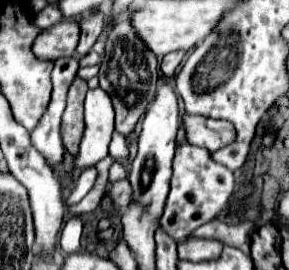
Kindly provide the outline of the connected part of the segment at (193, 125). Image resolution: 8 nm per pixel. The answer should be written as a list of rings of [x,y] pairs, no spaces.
[[[182,115],[182,127],[186,131],[186,141],[208,151],[218,151],[236,139],[236,131],[228,121],[210,119],[202,115]]]

